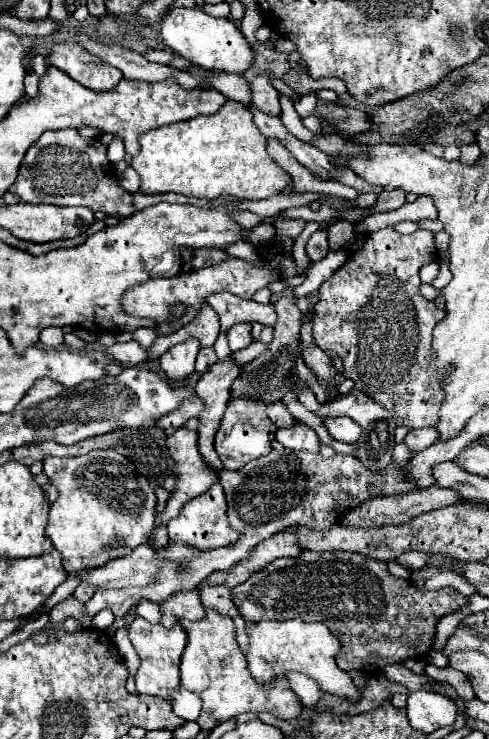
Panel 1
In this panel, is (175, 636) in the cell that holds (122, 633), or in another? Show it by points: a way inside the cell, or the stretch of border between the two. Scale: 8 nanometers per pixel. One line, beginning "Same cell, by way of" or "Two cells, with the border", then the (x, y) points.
Two cells, with the border (129, 626), (129, 638), (139, 657), (139, 667), (136, 671), (136, 689), (138, 694)

